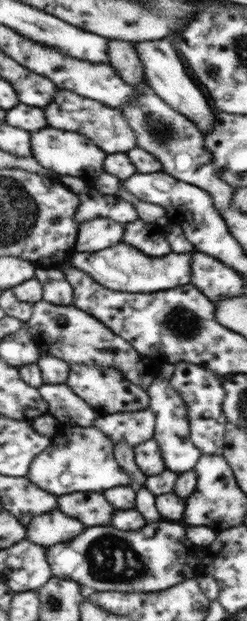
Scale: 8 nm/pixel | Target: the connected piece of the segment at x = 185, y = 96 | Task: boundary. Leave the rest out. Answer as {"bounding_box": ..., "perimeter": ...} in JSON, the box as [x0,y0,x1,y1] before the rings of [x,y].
{"bounding_box":[134,39,215,135],"perimeter":[[[172,39],[140,41],[134,43],[140,63],[143,65],[145,82],[162,100],[176,109],[180,114],[188,117],[205,135],[212,130],[215,117],[202,93],[201,87],[196,85],[196,79],[189,73],[182,57],[173,46]]]}

